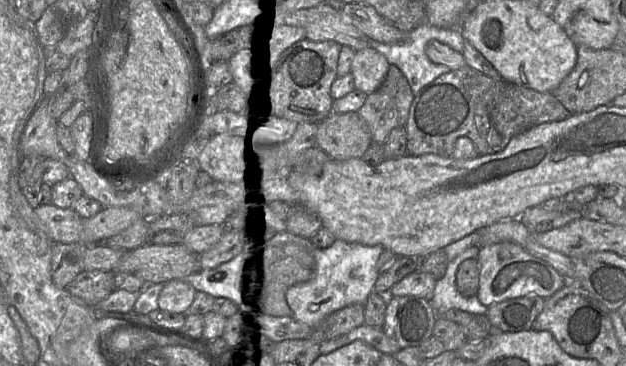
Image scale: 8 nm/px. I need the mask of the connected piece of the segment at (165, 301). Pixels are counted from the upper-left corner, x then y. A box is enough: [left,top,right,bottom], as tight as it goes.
[158,279,196,313]

